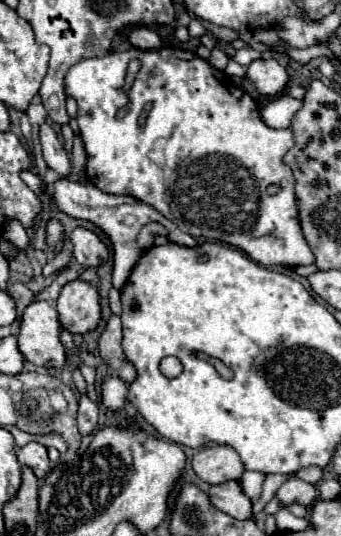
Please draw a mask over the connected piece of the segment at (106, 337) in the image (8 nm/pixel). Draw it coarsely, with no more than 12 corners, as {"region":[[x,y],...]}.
{"region":[[109,317],[99,355],[125,383],[135,369],[121,349],[121,319]]}

